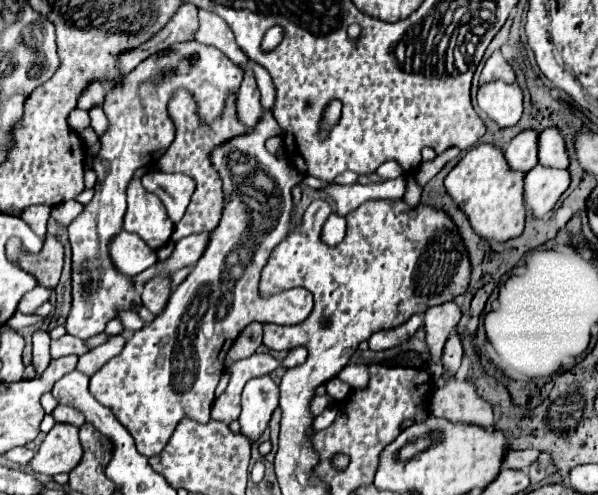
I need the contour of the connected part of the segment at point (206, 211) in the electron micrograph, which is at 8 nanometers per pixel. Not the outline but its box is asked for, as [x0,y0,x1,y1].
[158,90,246,242]

